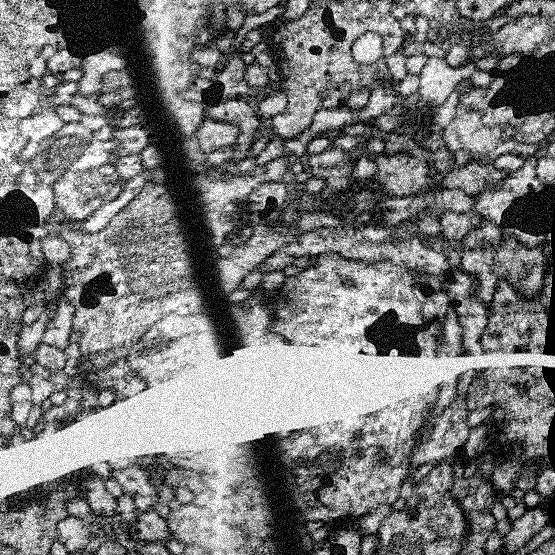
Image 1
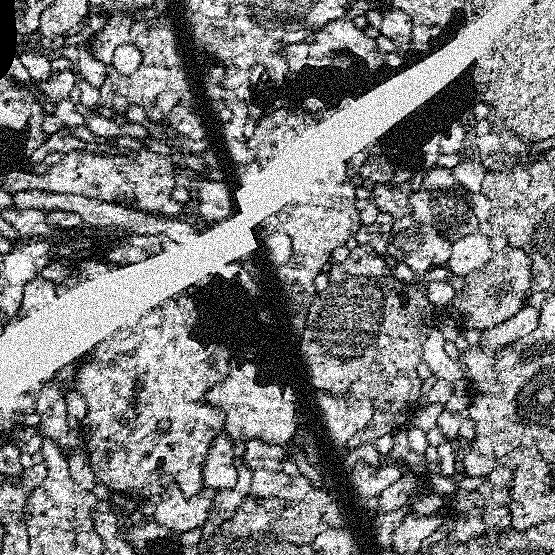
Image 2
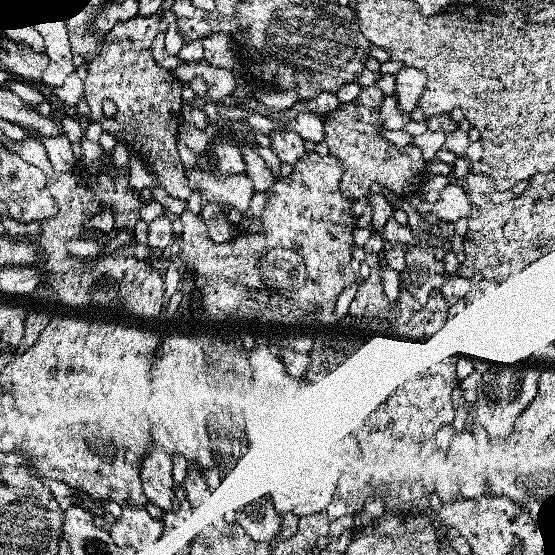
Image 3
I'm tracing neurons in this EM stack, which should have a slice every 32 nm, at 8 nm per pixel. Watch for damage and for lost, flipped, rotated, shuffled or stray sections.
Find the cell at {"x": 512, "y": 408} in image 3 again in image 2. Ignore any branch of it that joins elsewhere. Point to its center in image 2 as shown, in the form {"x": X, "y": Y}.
{"x": 496, "y": 338}

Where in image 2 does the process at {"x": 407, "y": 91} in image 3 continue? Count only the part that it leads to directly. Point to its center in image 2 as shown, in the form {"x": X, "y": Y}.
{"x": 396, "y": 25}

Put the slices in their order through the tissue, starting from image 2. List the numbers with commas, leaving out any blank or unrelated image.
2, 1, 3

